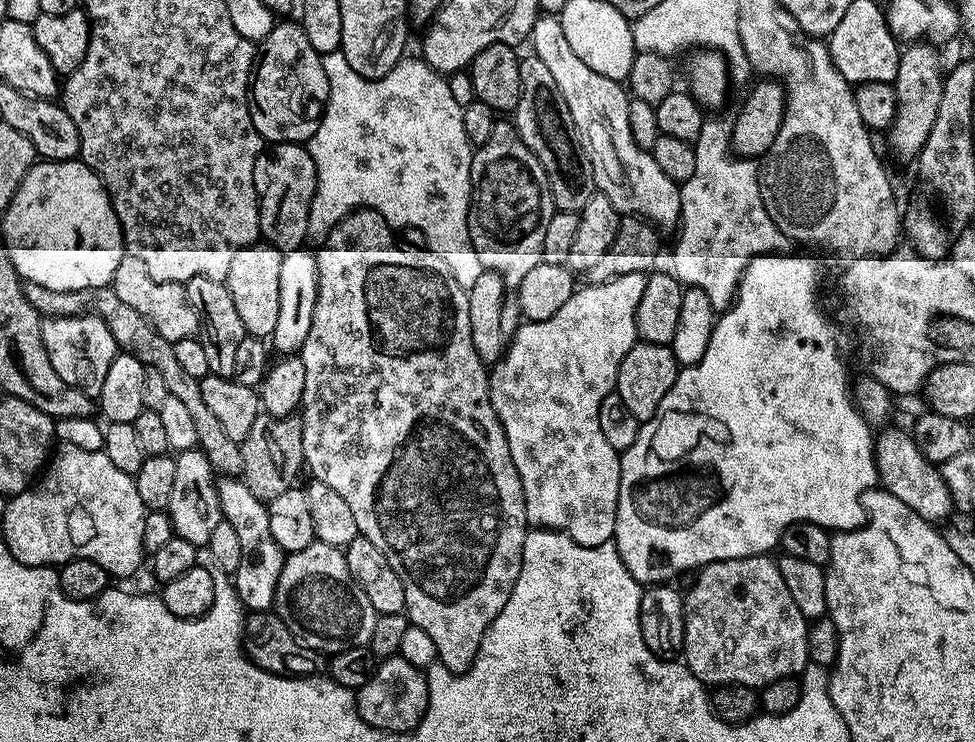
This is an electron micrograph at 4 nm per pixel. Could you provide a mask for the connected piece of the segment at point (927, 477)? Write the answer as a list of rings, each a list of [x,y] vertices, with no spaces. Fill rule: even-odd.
[[[885,427],[874,440],[876,474],[883,491],[894,494],[894,498],[902,498],[902,502],[906,502],[906,506],[910,506],[910,510],[914,510],[923,520],[937,522],[946,519],[954,505],[939,467],[920,453],[915,439],[905,429],[904,433],[902,429],[892,427]]]

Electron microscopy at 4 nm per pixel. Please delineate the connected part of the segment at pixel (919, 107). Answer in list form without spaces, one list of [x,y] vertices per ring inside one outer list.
[[[912,42],[901,51],[898,62],[896,85],[896,117],[890,129],[892,144],[900,156],[919,157],[926,146],[938,118],[938,106],[942,103],[944,76],[940,72],[940,60],[936,57],[937,49],[928,42]]]

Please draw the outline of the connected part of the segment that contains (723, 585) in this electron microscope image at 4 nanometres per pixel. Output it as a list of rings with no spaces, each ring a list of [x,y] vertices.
[[[765,554],[762,556],[747,556],[746,558],[730,558],[729,560],[718,560],[713,564],[708,564],[705,568],[699,569],[695,573],[696,581],[692,584],[692,589],[684,596],[684,651],[682,653],[683,663],[688,665],[688,669],[699,678],[704,686],[719,686],[722,684],[745,684],[757,690],[764,685],[781,680],[787,676],[799,677],[800,671],[804,667],[809,667],[808,658],[808,625],[802,610],[798,610],[798,605],[794,603],[794,597],[790,595],[790,589],[786,582],[782,582],[779,563],[772,556]]]

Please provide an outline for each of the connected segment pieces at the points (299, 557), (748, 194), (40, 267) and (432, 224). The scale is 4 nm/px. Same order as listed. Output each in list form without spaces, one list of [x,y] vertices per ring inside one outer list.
[[[319,542],[285,559],[276,587],[274,611],[300,643],[321,654],[367,646],[378,615],[374,606],[370,606],[370,598],[366,598],[360,584],[350,574],[343,551]]]
[[[707,119],[699,137],[695,140],[695,170],[681,185],[680,238],[672,254],[662,250],[655,256],[653,271],[668,273],[681,285],[702,289],[717,312],[730,308],[737,297],[741,282],[754,260],[764,255],[776,254],[789,247],[789,240],[776,223],[769,208],[762,181],[759,163],[752,158],[734,153],[733,125],[728,120]]]
[[[77,158],[74,160],[46,160],[41,159],[33,164],[31,170],[22,178],[22,186],[18,186],[18,194],[10,202],[10,206],[3,209],[4,216],[4,236],[2,243],[8,247],[12,254],[12,265],[19,271],[21,277],[26,278],[29,284],[44,284],[46,290],[82,290],[83,288],[107,288],[118,270],[118,266],[126,249],[124,247],[124,229],[120,227],[120,219],[112,211],[112,199],[108,197],[108,191],[105,190],[103,182],[97,176],[93,168],[89,168],[83,160]]]
[[[339,50],[323,53],[322,59],[328,79],[328,104],[324,108],[324,115],[320,118],[318,130],[306,144],[308,152],[314,158],[314,166],[316,167],[316,193],[310,206],[310,218],[306,222],[308,240],[311,243],[314,242],[313,245],[323,245],[327,241],[328,235],[332,233],[332,229],[344,217],[361,208],[371,208],[387,224],[392,225],[393,229],[403,230],[410,227],[422,230],[422,234],[426,234],[428,247],[434,253],[435,259],[446,262],[446,266],[450,266],[450,274],[454,274],[454,282],[458,282],[458,286],[462,286],[466,290],[472,288],[474,282],[478,282],[478,274],[486,271],[484,264],[480,261],[480,253],[472,245],[472,239],[468,233],[468,204],[472,201],[472,157],[474,149],[472,143],[466,138],[466,126],[462,126],[464,110],[461,101],[456,101],[451,86],[444,81],[447,79],[441,73],[435,72],[423,58],[399,60],[380,80],[367,80],[366,77],[360,76],[352,69],[350,62],[346,62],[344,53]]]

